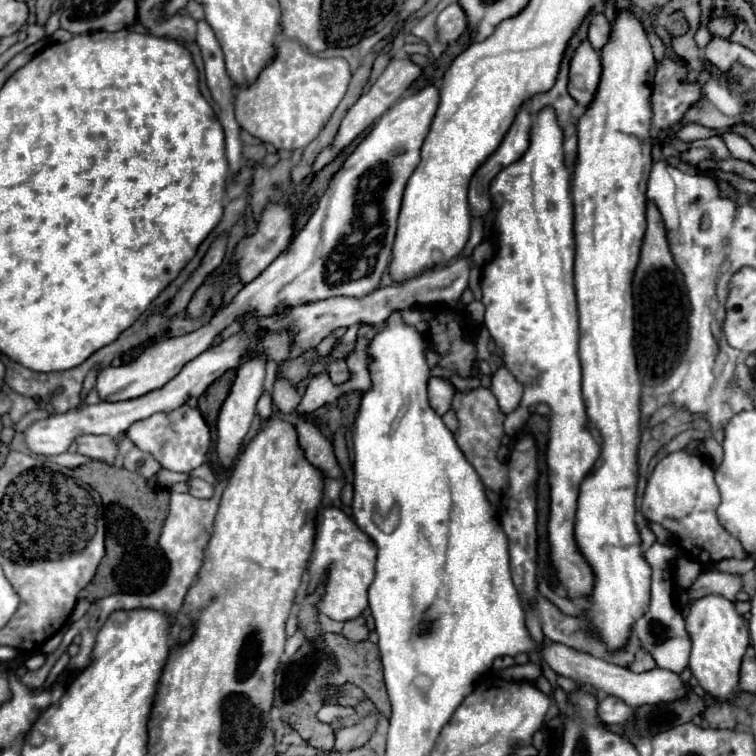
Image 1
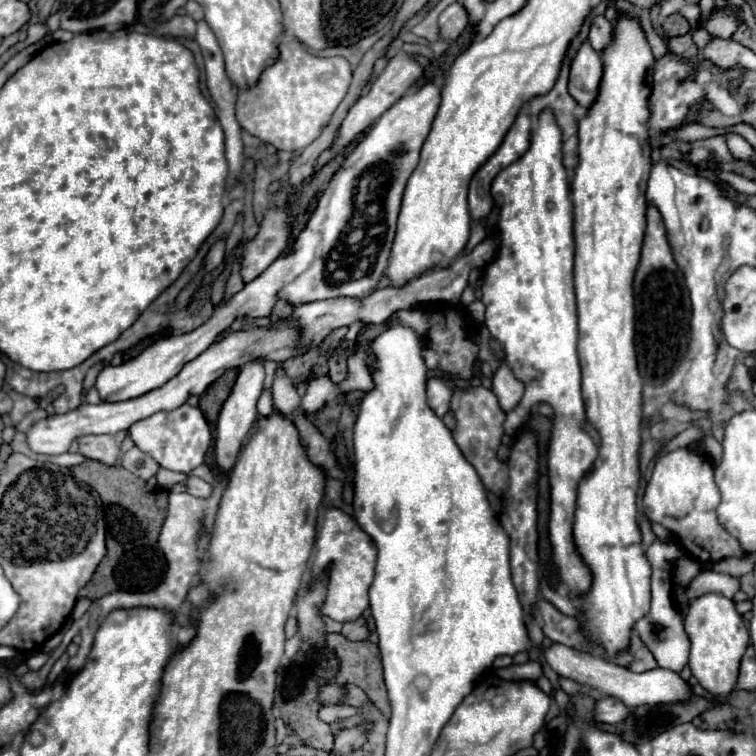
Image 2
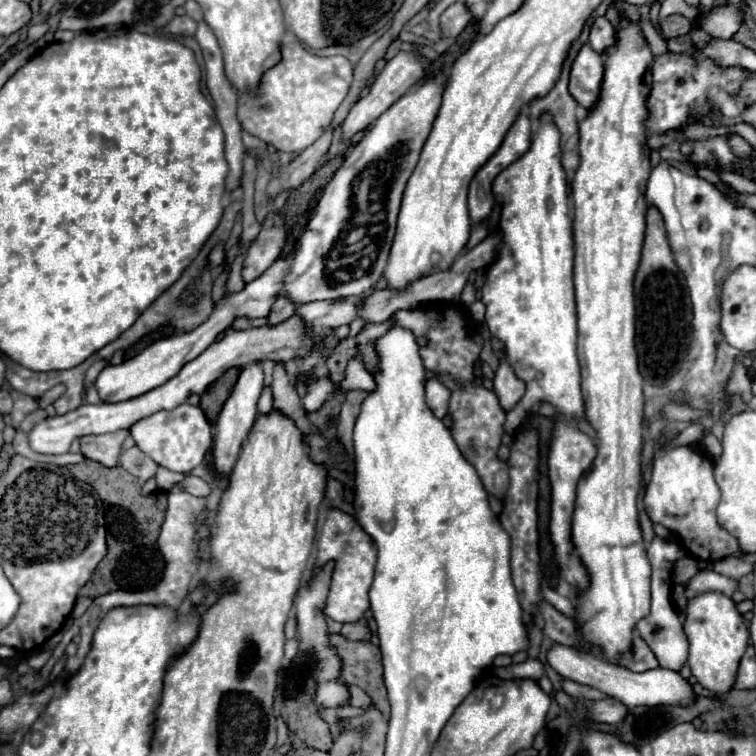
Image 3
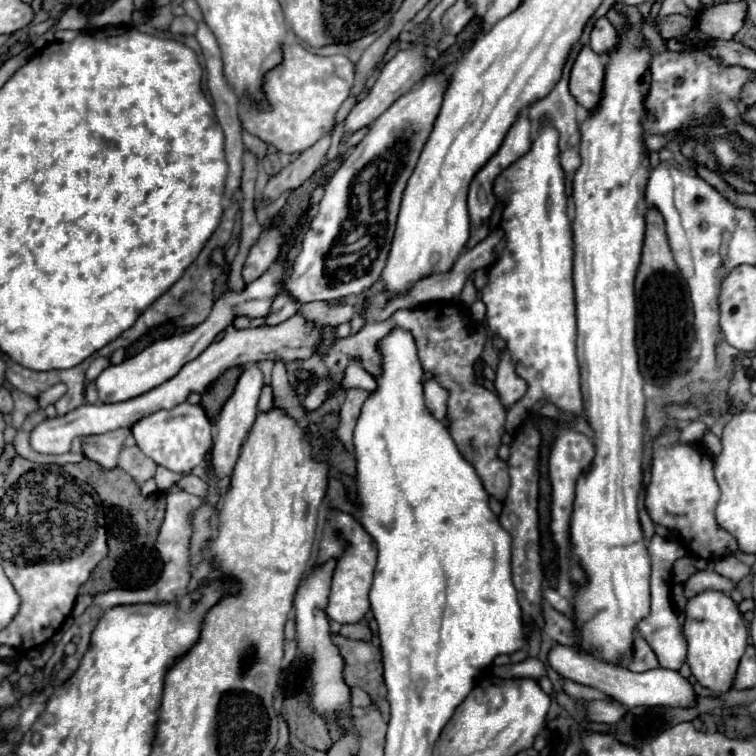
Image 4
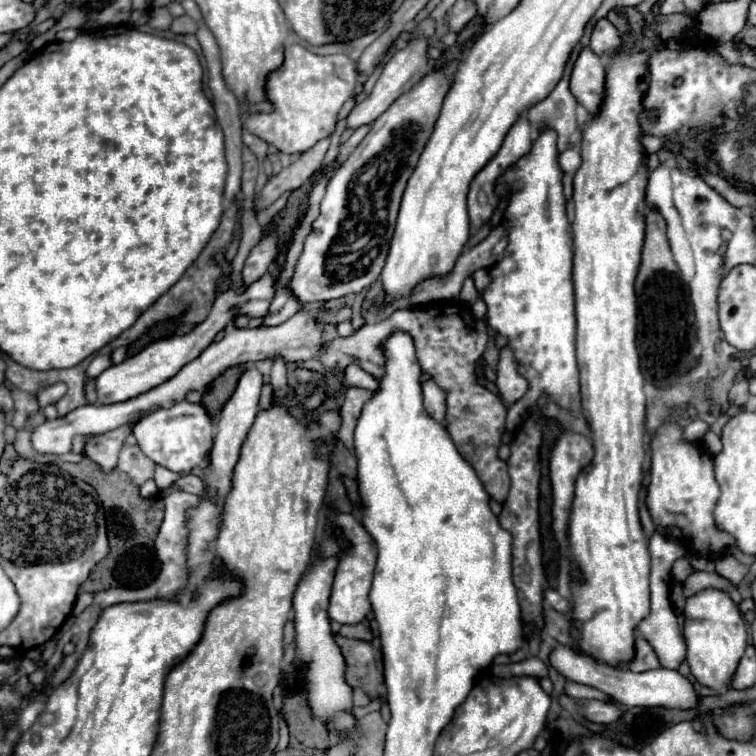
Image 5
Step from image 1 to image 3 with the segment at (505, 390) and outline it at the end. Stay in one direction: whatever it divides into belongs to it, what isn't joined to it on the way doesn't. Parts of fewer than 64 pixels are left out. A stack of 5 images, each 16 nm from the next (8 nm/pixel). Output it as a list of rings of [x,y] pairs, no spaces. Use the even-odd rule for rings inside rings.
[[[502,358],[500,362],[500,368],[496,370],[496,376],[494,376],[494,392],[500,400],[500,406],[508,412],[512,410],[520,398],[524,396],[524,382],[522,380],[516,380],[510,364],[506,362],[506,358]]]

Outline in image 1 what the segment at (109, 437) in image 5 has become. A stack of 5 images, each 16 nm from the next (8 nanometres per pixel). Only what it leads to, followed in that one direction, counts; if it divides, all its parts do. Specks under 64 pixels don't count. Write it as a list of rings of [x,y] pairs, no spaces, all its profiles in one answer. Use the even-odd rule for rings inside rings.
[[[80,434],[76,438],[78,454],[98,458],[104,462],[112,462],[118,450],[118,440],[108,440],[108,436],[92,436],[92,434]]]

